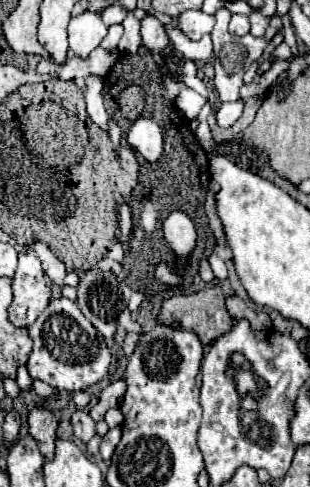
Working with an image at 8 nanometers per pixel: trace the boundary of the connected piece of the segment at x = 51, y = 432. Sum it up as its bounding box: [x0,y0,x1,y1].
[28,409,58,459]

